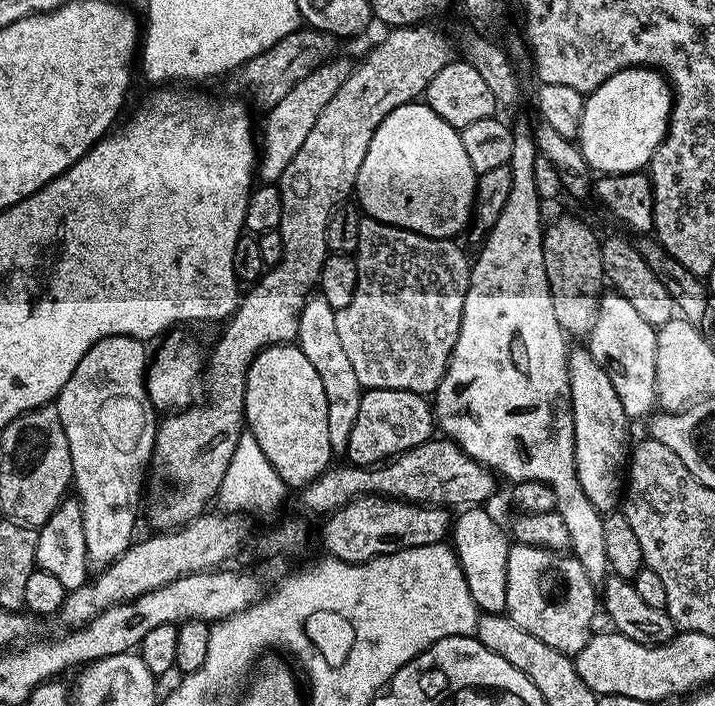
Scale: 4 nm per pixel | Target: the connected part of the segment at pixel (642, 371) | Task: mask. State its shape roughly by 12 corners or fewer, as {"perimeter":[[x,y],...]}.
{"perimeter":[[615,290],[586,337],[630,418],[657,407],[656,328]]}

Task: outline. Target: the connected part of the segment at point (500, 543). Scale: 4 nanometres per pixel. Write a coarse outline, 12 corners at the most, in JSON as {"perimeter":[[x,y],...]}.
{"perimeter":[[484,506],[451,521],[450,544],[481,613],[506,609],[509,533]]}

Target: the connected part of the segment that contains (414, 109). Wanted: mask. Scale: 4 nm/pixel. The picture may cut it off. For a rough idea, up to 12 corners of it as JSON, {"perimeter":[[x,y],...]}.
{"perimeter":[[427,103],[374,130],[354,196],[381,224],[447,240],[477,175]]}

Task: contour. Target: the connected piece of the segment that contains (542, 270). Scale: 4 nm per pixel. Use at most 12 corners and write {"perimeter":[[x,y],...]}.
{"perimeter":[[533,133],[471,261],[434,424],[546,482],[586,578],[610,569],[578,482],[570,351],[546,278]]}

